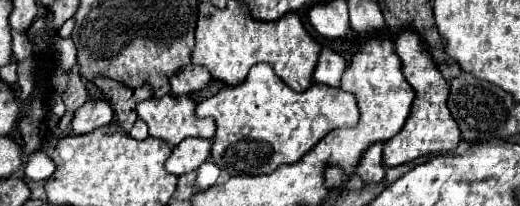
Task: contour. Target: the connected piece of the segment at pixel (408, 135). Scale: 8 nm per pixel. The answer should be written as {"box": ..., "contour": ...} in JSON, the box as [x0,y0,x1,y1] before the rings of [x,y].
{"box":[383,30,461,168],"contour":[[[405,30],[397,36],[395,46],[397,46],[397,54],[403,62],[403,74],[415,90],[415,100],[413,100],[411,112],[409,112],[409,118],[405,122],[405,128],[401,128],[401,132],[397,136],[393,136],[393,140],[389,140],[389,144],[385,144],[385,148],[383,148],[383,162],[389,168],[411,162],[411,160],[415,160],[419,156],[427,156],[427,154],[455,152],[455,148],[461,140],[461,130],[447,108],[449,84],[437,70],[435,62],[429,58],[429,52],[421,44],[421,38],[413,30]]]}

